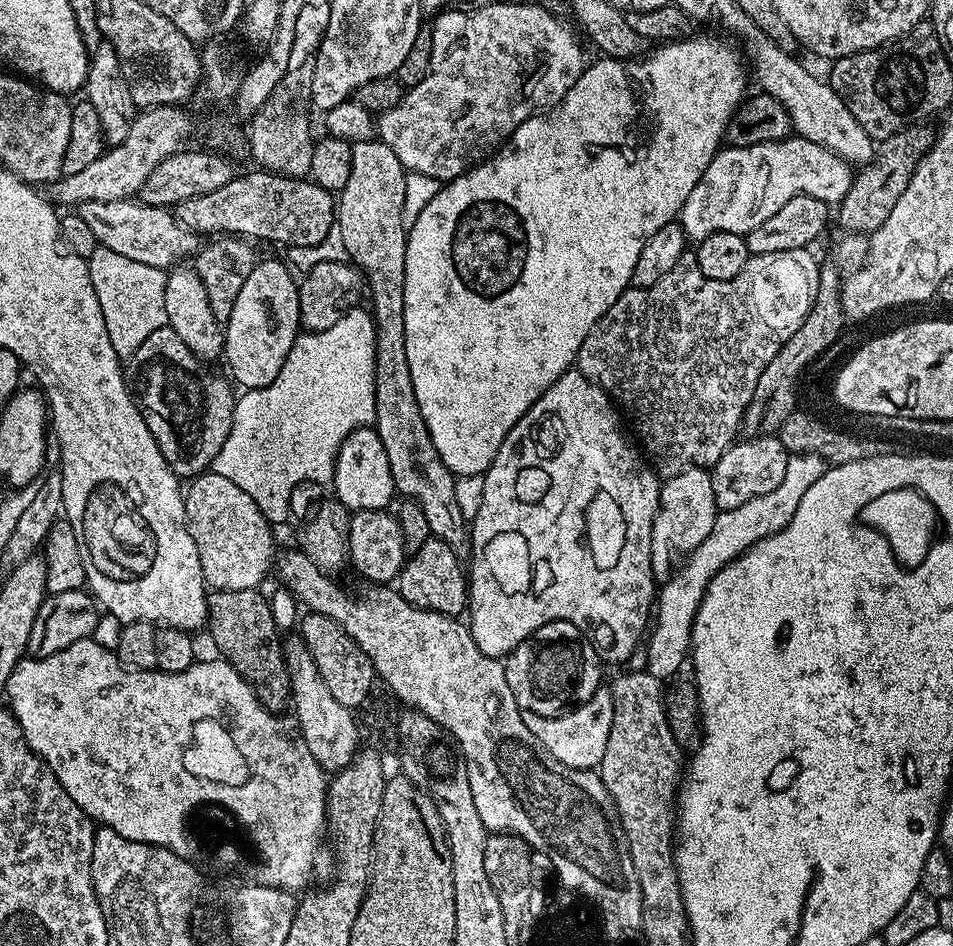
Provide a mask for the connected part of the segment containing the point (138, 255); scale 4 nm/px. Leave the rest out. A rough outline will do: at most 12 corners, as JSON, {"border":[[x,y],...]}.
{"border":[[78,208],[103,247],[171,269],[201,247],[169,209]]}

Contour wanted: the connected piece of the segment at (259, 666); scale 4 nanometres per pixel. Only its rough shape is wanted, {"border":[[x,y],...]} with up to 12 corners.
{"border":[[213,591],[206,629],[270,712],[290,704],[269,597]]}

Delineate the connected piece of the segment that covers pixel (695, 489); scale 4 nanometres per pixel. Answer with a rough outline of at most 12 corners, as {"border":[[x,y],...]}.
{"border":[[703,467],[660,489],[650,568],[667,577],[718,515]]}

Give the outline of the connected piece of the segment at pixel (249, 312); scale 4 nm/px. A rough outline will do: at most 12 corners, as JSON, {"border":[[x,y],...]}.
{"border":[[257,261],[226,317],[223,359],[270,387],[295,347],[300,292]]}

